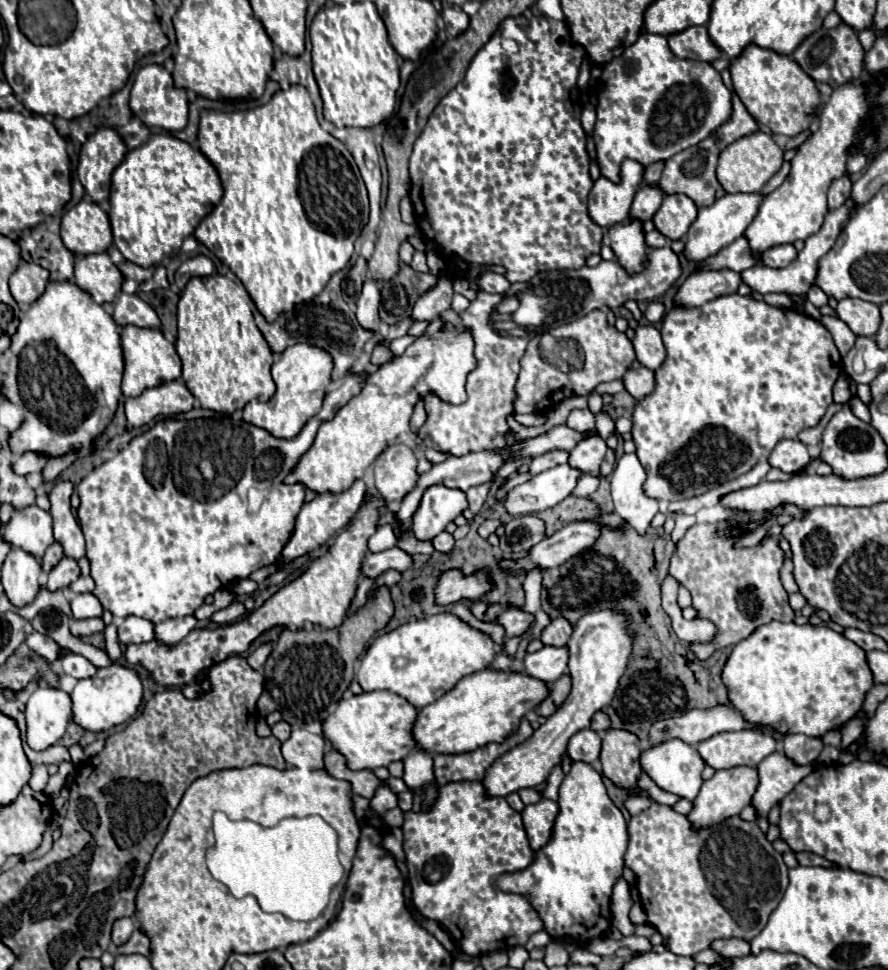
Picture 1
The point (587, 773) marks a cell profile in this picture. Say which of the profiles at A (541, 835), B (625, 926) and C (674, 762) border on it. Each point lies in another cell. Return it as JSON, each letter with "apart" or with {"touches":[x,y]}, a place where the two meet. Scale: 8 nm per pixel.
{"A":{"touches":[551,828]},"B":{"touches":[610,901]},"C":"apart"}

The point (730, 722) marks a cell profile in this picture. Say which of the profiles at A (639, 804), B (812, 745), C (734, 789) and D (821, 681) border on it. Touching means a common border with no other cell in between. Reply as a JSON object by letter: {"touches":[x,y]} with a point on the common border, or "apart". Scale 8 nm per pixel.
{"A":"apart","B":"apart","C":"apart","D":{"touches":[741,715]}}

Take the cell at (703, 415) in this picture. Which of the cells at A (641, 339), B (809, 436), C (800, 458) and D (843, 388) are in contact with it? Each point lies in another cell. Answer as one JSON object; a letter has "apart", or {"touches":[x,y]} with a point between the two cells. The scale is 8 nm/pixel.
{"A":{"touches":[665,350]},"B":{"touches":[808,427]},"C":{"touches":[779,442]},"D":{"touches":[833,386]}}

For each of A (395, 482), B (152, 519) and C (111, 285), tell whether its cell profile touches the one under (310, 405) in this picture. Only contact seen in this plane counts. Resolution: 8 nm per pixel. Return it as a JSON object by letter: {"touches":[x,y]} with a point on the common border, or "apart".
{"A":"apart","B":{"touches":[301,428]},"C":"apart"}

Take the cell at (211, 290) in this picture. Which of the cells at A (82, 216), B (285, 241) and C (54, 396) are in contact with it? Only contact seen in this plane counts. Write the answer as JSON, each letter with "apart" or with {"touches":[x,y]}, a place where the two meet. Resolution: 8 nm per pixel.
{"A":"apart","B":{"touches":[247,293]},"C":"apart"}

